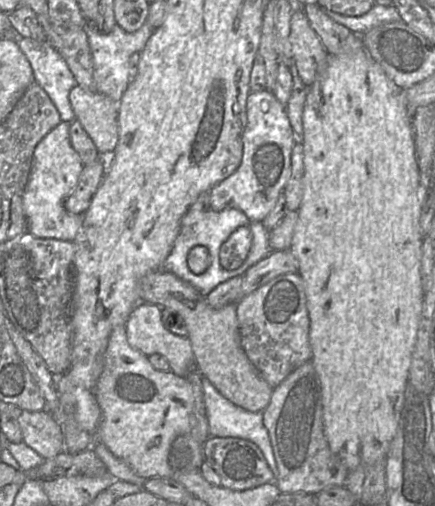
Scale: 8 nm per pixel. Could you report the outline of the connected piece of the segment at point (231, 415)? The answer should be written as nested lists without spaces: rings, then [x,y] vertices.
[[[206,377],[202,378],[202,386],[210,437],[234,437],[246,439],[255,443],[262,451],[270,469],[275,475],[276,484],[278,468],[270,436],[263,423],[263,412],[249,412],[236,406],[226,399]]]

